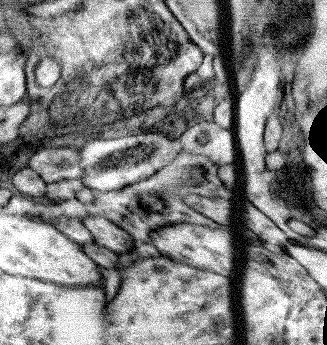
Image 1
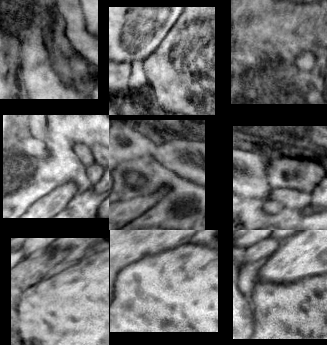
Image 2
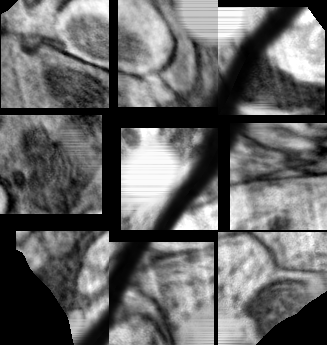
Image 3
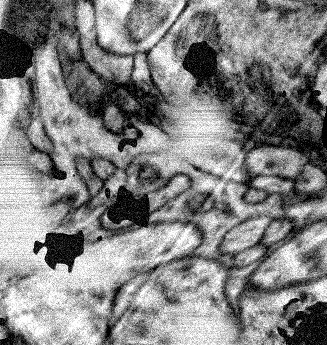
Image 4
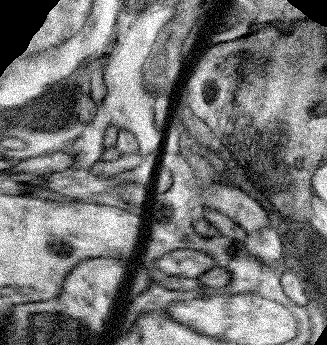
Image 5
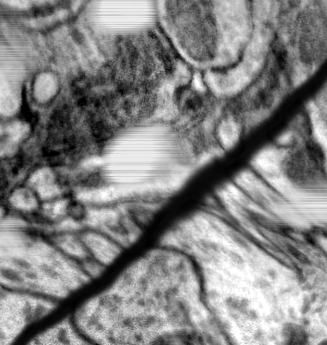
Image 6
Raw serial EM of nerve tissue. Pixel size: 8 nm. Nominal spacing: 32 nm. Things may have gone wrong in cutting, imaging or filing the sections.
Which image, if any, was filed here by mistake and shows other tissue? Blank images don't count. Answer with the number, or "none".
none

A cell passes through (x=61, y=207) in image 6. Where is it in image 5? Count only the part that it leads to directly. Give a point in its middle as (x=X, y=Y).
(x=229, y=228)

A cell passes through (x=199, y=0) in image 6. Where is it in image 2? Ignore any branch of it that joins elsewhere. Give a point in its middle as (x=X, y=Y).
(x=130, y=15)

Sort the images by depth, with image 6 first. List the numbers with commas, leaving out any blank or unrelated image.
6, 1, 2, 4, 3, 5

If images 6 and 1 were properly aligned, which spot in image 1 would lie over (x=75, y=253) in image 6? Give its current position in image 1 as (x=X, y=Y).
(x=81, y=238)

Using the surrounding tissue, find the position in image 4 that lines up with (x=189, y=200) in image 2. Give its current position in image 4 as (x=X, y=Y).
(x=202, y=196)

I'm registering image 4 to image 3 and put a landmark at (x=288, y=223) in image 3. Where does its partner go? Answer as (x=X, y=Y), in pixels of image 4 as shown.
(x=85, y=300)

